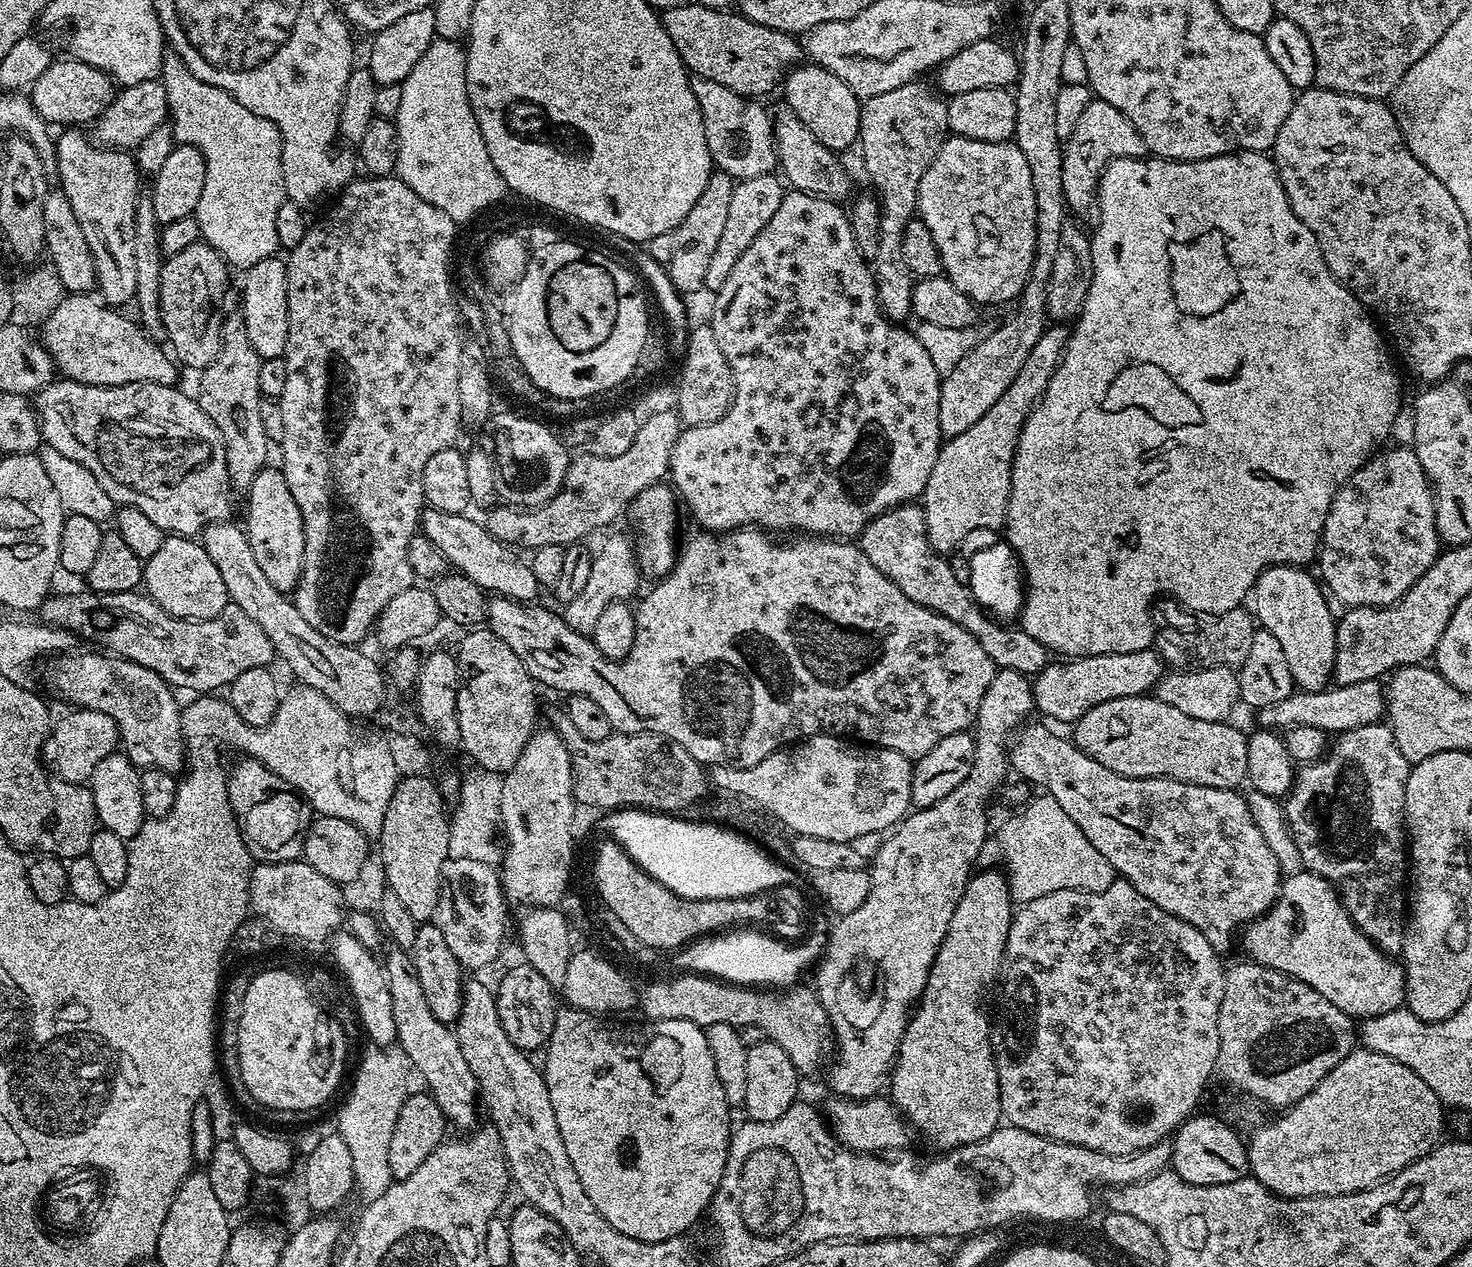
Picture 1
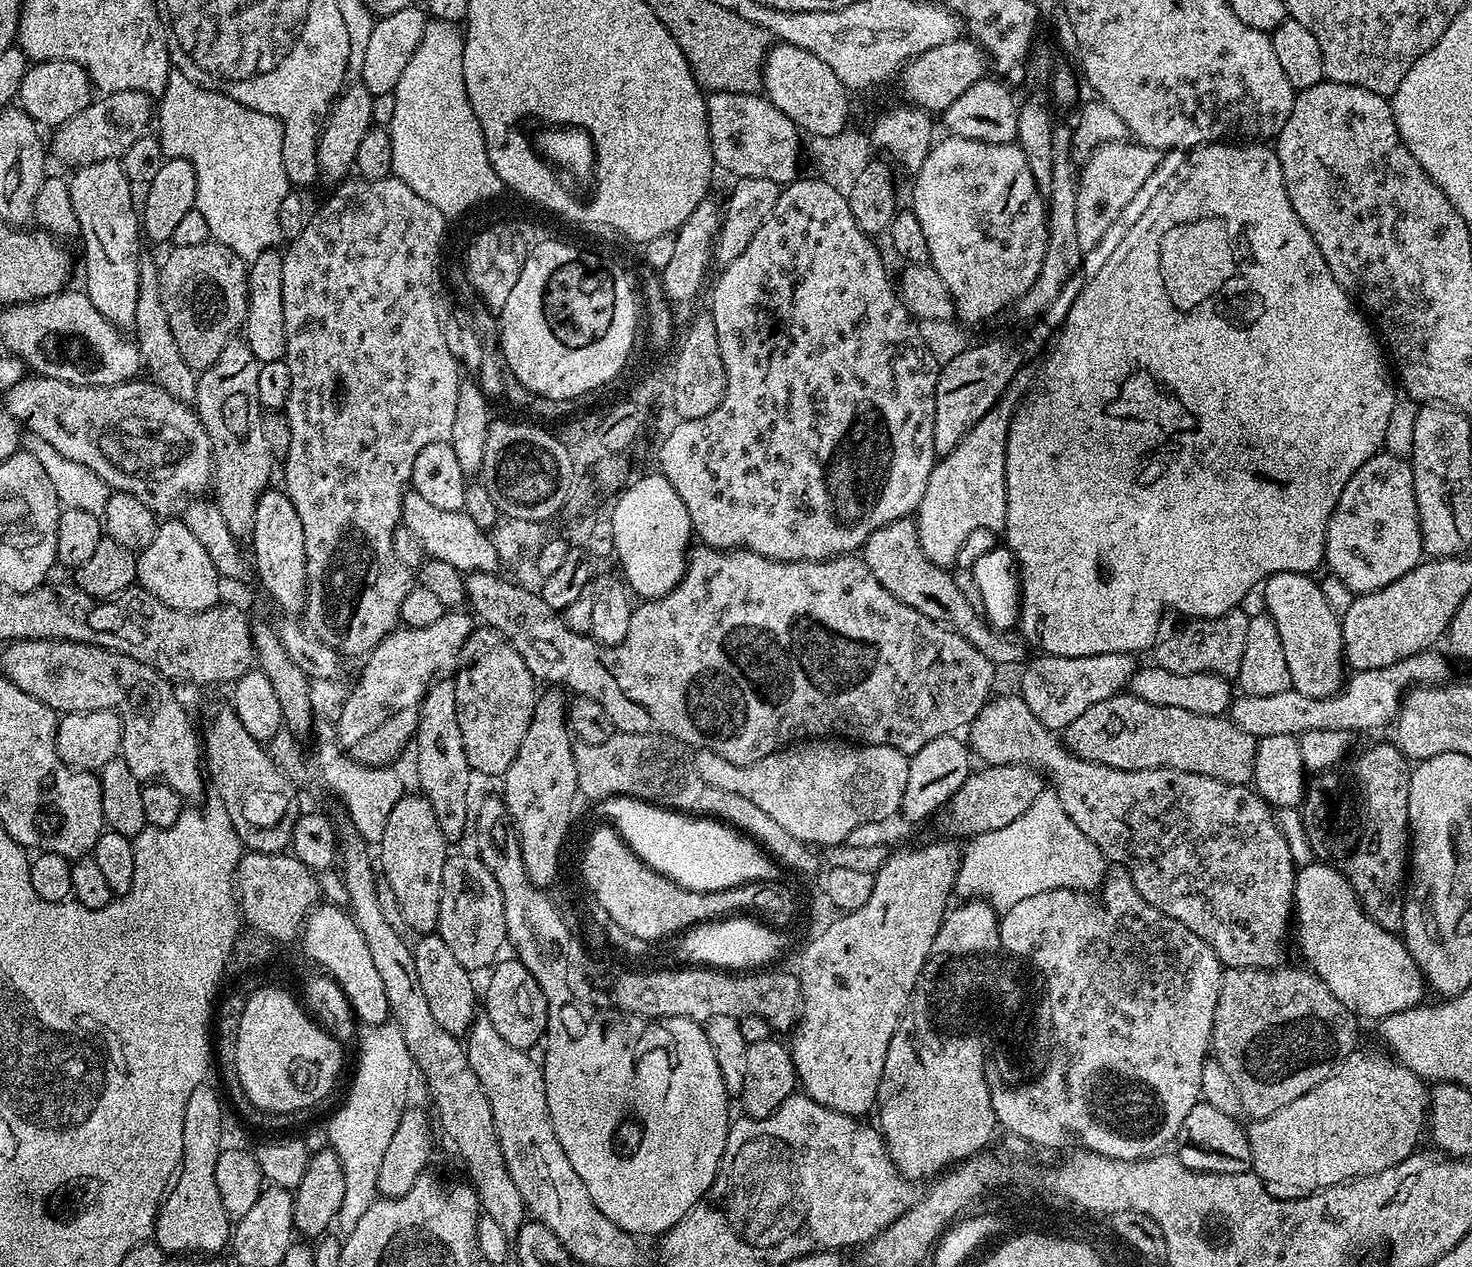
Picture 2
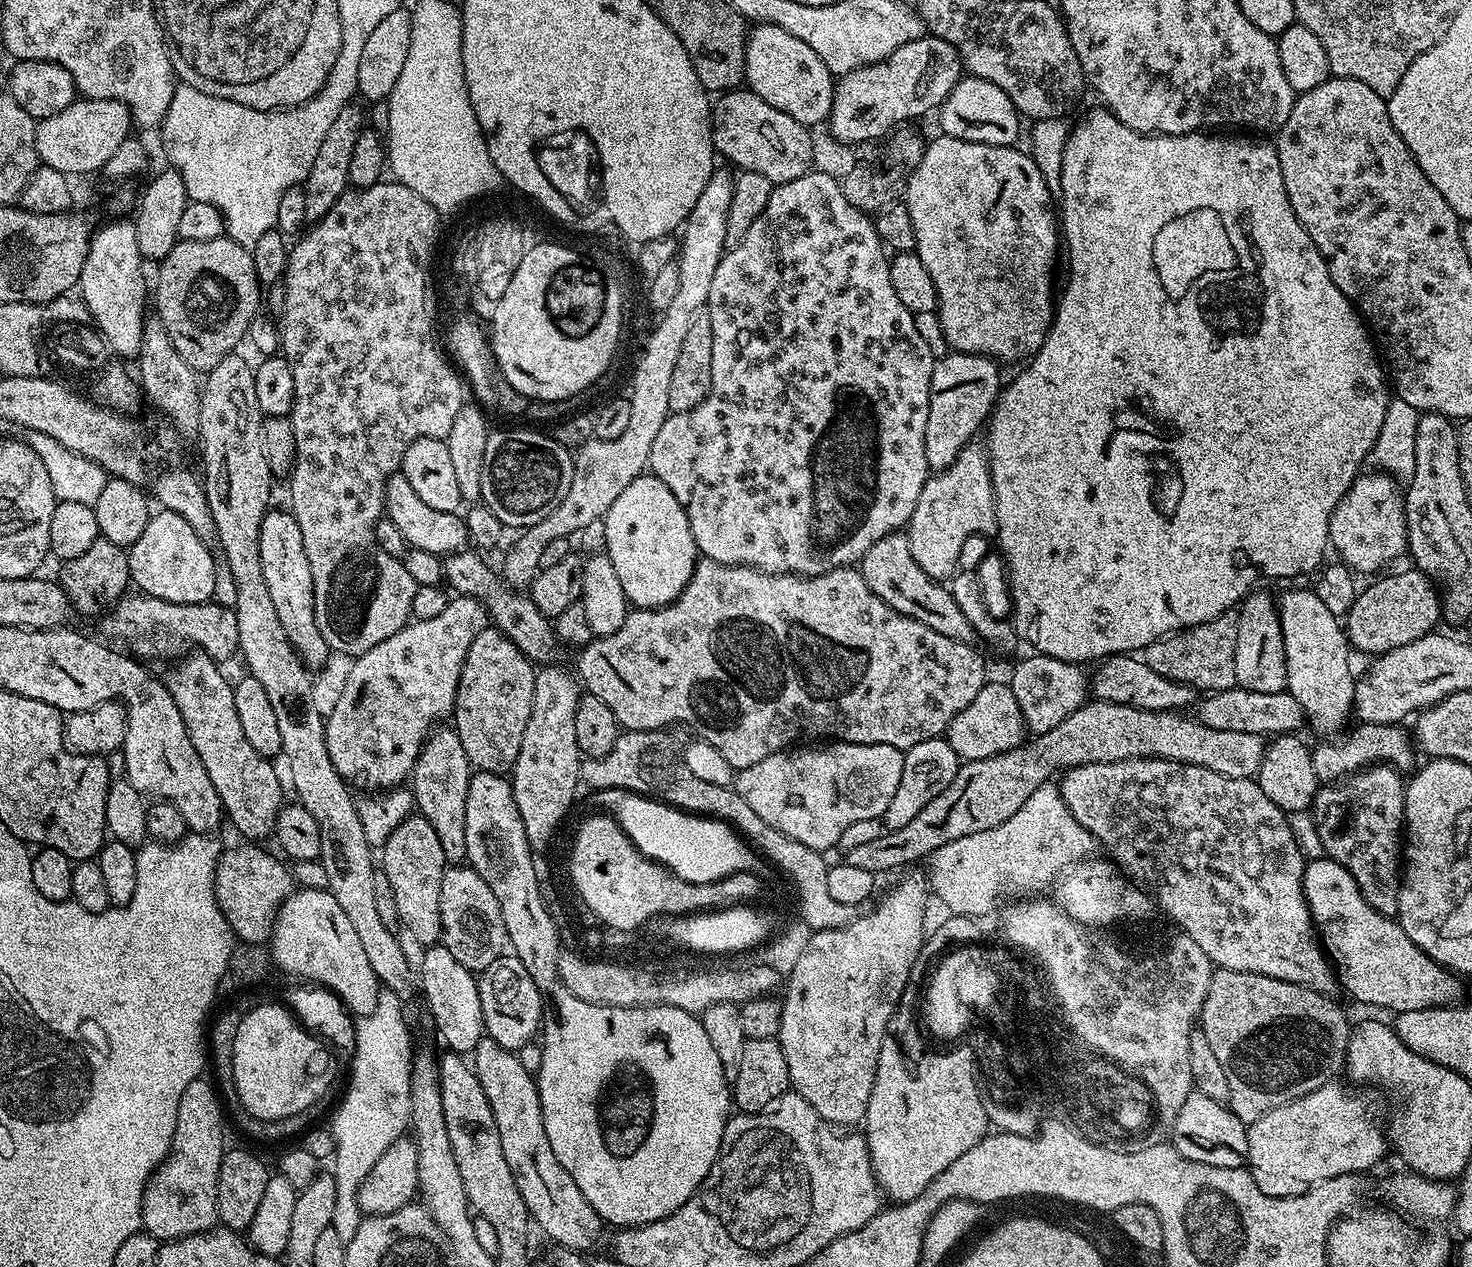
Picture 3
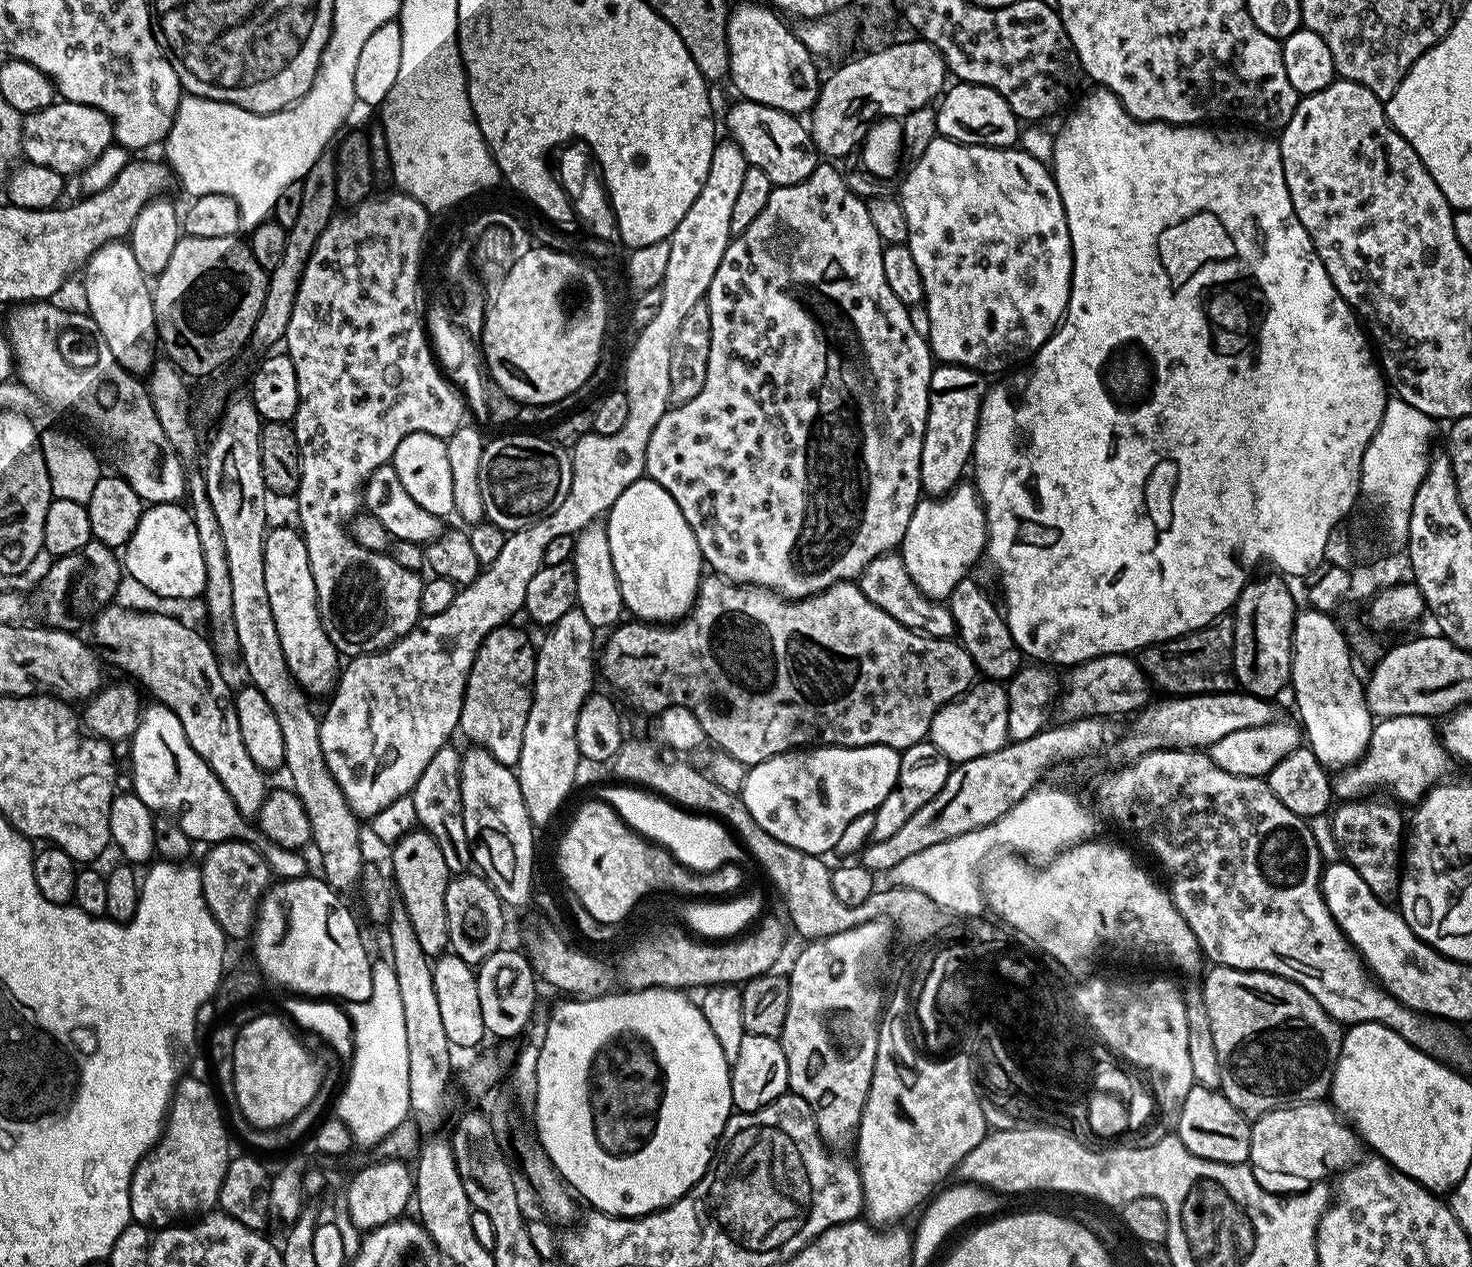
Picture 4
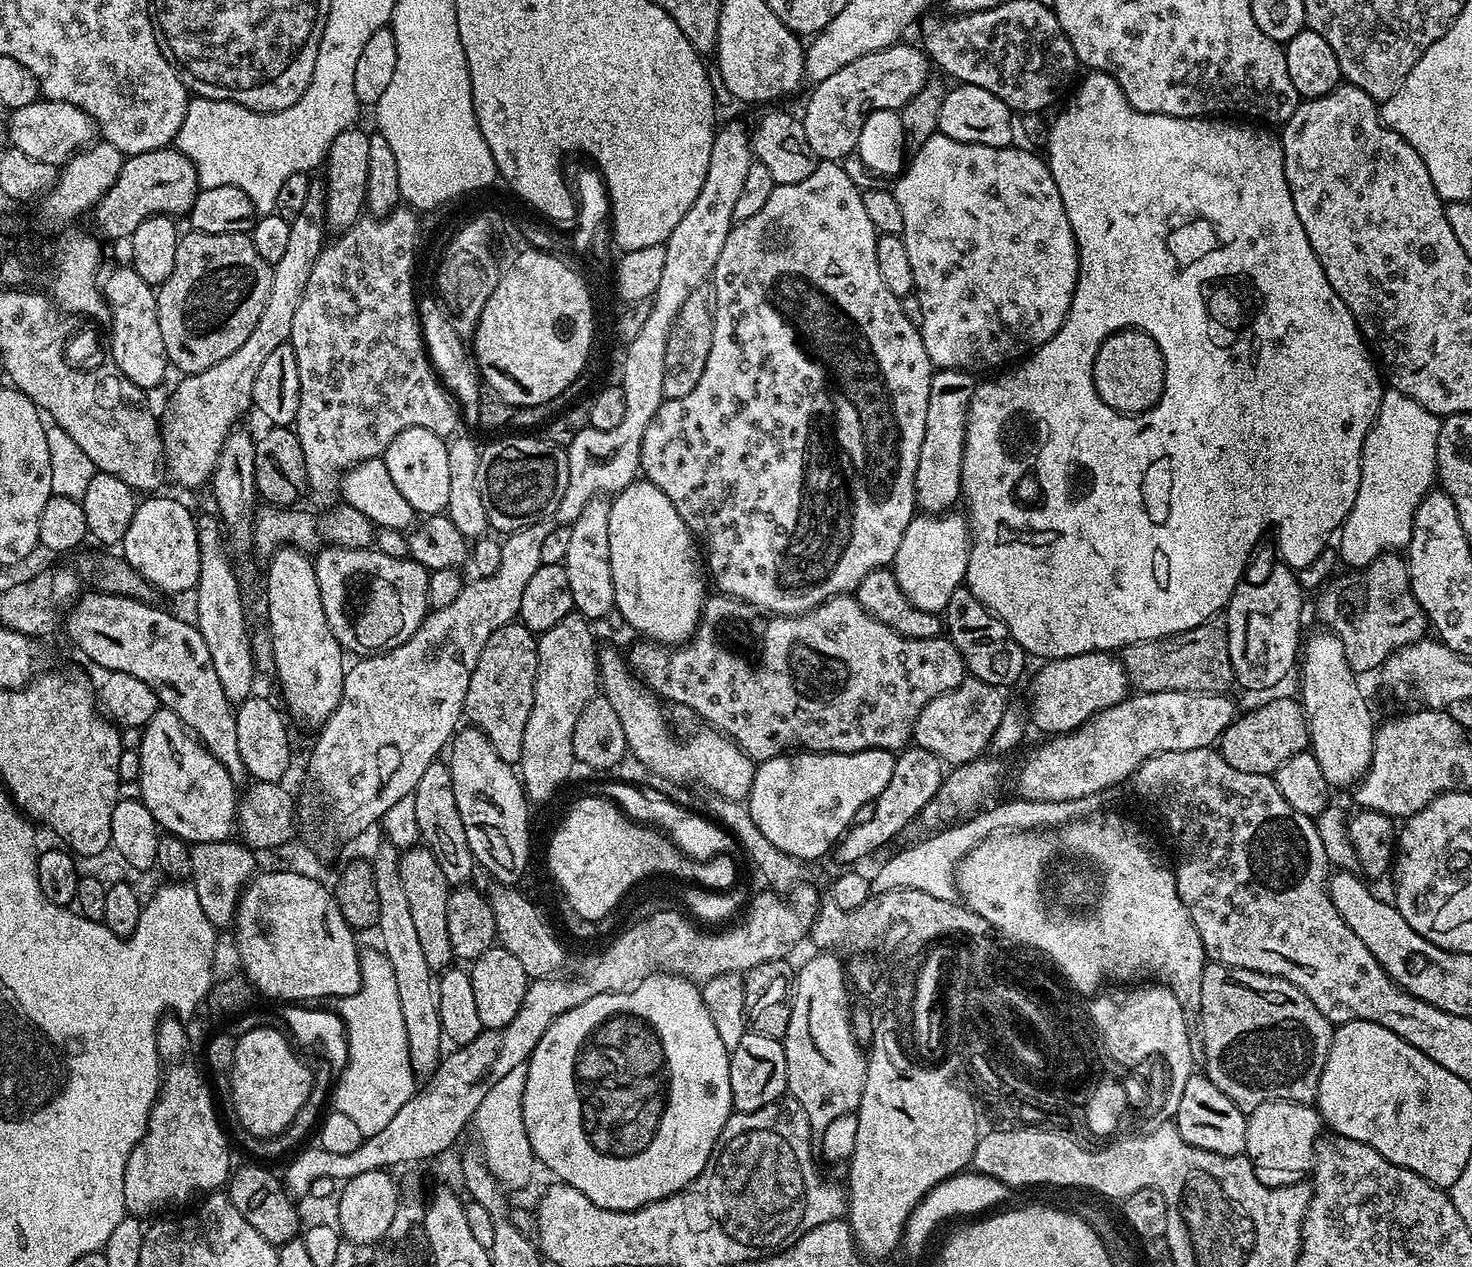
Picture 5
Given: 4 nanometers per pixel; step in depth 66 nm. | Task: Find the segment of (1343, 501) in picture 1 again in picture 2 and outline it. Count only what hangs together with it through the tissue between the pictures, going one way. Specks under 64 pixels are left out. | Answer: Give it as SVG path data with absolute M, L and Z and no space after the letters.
M1381 450L1346 482L1346 490L1342 490L1330 514L1324 543L1326 568L1352 594L1363 594L1390 586L1390 582L1414 570L1423 556L1412 465L1403 455Z

